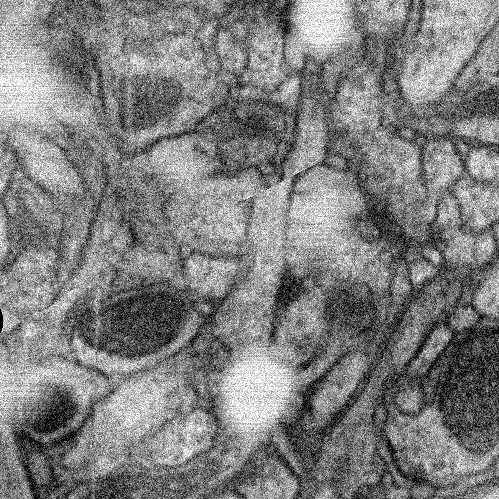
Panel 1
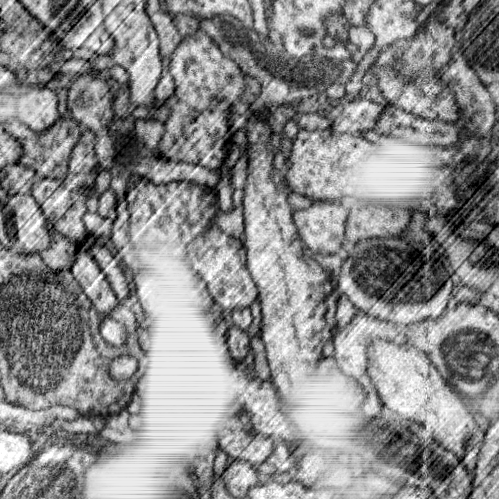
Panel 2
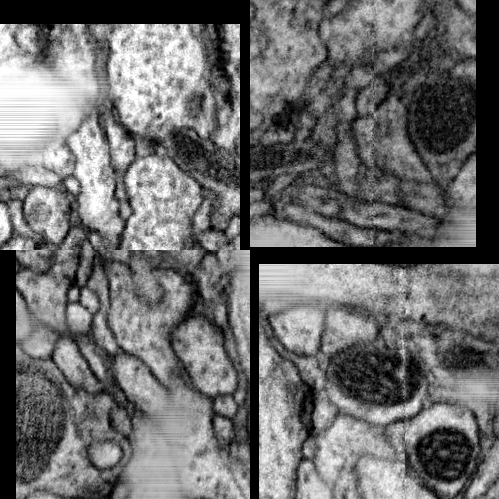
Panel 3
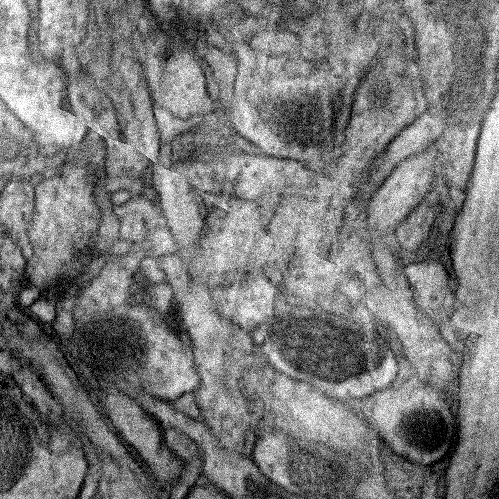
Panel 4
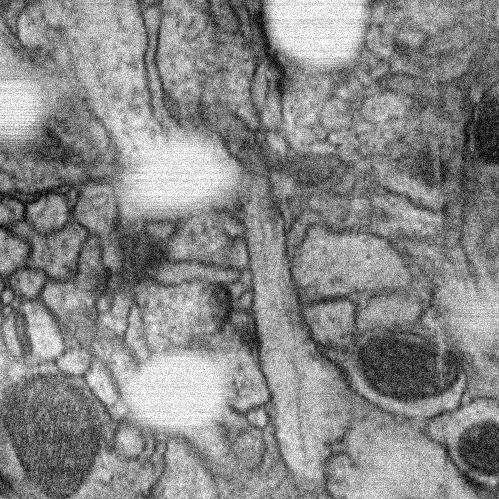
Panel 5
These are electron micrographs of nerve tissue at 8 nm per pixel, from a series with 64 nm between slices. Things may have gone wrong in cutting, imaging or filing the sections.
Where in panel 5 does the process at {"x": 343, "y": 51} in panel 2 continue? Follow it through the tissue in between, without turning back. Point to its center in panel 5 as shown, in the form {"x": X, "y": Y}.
{"x": 324, "y": 149}

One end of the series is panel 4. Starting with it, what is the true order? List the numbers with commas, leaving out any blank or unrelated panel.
4, 1, 5, 2, 3

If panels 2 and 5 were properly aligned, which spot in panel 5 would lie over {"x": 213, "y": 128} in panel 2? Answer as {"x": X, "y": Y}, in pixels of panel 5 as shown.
{"x": 222, "y": 229}

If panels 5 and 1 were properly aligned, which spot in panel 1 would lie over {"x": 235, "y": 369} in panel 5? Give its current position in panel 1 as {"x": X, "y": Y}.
{"x": 302, "y": 325}

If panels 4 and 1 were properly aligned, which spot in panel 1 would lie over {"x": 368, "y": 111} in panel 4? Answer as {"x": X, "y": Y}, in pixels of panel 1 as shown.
{"x": 85, "y": 93}

